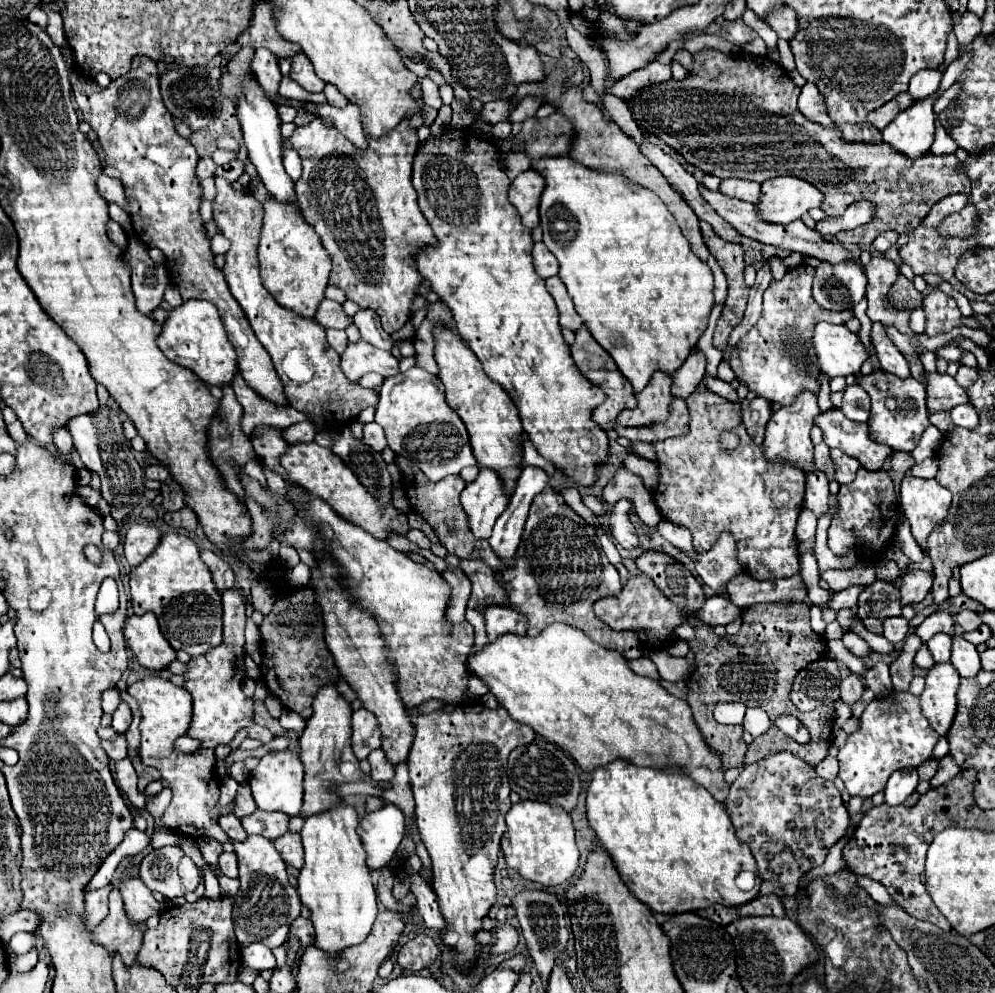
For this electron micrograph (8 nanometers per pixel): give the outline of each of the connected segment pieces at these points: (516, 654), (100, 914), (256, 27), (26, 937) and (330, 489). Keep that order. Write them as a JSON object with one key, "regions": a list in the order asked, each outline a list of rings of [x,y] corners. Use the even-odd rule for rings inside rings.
{"regions":[[[[553,623],[535,637],[503,633],[495,641],[485,643],[477,653],[469,655],[467,669],[487,685],[489,693],[497,697],[499,705],[505,707],[515,721],[529,725],[541,737],[563,747],[585,771],[593,771],[613,759],[627,759],[641,767],[681,765],[695,779],[695,783],[709,789],[719,803],[723,803],[729,793],[729,783],[723,779],[721,759],[703,743],[701,733],[693,723],[689,703],[667,693],[659,681],[635,675],[625,657],[593,643],[577,627]]],[[[105,885],[101,889],[95,889],[95,891],[87,891],[85,895],[85,923],[89,929],[95,929],[97,923],[101,923],[107,915],[107,897],[109,897],[109,891],[113,889],[113,885]]],[[[255,1],[249,27],[245,31],[241,31],[237,43],[251,45],[255,49],[265,47],[265,49],[273,51],[277,57],[293,57],[295,53],[299,53],[301,47],[297,43],[283,39],[277,33],[277,29],[273,27],[273,21],[269,19],[269,15],[271,15],[269,1]]],[[[15,933],[9,941],[9,951],[11,953],[27,953],[31,949],[31,945],[35,943],[35,935],[29,933]]],[[[311,441],[311,443],[295,443],[295,445],[289,445],[287,451],[281,455],[281,465],[283,465],[283,469],[287,473],[287,479],[291,483],[311,491],[313,495],[317,495],[321,499],[327,499],[329,505],[343,519],[363,527],[373,537],[385,539],[389,531],[397,531],[397,533],[403,533],[403,535],[409,531],[407,515],[399,513],[393,505],[377,507],[377,501],[365,491],[365,487],[361,487],[357,477],[341,463],[341,459],[331,449],[325,449],[325,447],[317,445],[315,441]]]]}

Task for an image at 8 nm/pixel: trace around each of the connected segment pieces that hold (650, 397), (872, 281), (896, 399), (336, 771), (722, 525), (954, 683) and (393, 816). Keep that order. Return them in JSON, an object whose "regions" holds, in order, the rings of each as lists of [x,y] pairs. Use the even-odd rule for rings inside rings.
{"regions":[[[[655,371],[653,379],[647,383],[647,387],[635,395],[637,397],[637,407],[635,409],[625,409],[619,413],[617,421],[621,425],[649,425],[649,423],[659,423],[667,419],[667,409],[669,409],[669,399],[671,395],[671,377],[665,375],[663,371]]],[[[875,255],[869,261],[869,265],[865,265],[865,275],[869,279],[869,287],[867,287],[869,319],[881,321],[887,327],[895,327],[901,333],[911,333],[911,329],[909,329],[910,314],[887,305],[887,291],[891,289],[891,285],[895,283],[895,279],[899,275],[897,265],[891,259],[887,259],[885,255]]],[[[883,369],[873,371],[869,375],[855,375],[857,385],[861,385],[871,397],[871,417],[869,429],[871,437],[877,443],[889,445],[893,451],[913,451],[919,443],[921,433],[929,425],[929,411],[926,405],[926,389],[913,377],[901,379]]],[[[327,683],[321,687],[321,691],[317,691],[313,699],[313,715],[307,719],[307,727],[299,739],[301,761],[305,765],[305,803],[301,817],[321,811],[329,799],[339,799],[329,791],[331,783],[357,781],[354,773],[359,768],[359,759],[351,749],[351,713],[351,703],[337,691],[335,683]]],[[[699,385],[687,399],[689,409],[689,429],[685,435],[665,439],[653,443],[657,453],[659,467],[659,485],[653,491],[655,505],[659,507],[663,519],[687,527],[693,535],[693,545],[697,553],[707,551],[721,531],[731,531],[739,543],[739,561],[755,579],[777,579],[777,577],[793,577],[799,573],[799,545],[795,537],[795,523],[799,511],[803,507],[805,495],[805,473],[797,469],[793,463],[769,461],[765,457],[763,445],[757,445],[745,431],[741,421],[741,409],[737,403],[715,395],[707,387]],[[723,431],[733,431],[739,435],[739,445],[735,449],[723,449],[719,443],[719,435]]],[[[939,663],[929,669],[925,679],[927,683],[921,695],[923,715],[939,735],[947,735],[957,711],[957,689],[961,675],[951,663]]],[[[385,803],[361,819],[359,835],[365,843],[369,867],[385,867],[405,835],[405,815],[397,805]]]]}

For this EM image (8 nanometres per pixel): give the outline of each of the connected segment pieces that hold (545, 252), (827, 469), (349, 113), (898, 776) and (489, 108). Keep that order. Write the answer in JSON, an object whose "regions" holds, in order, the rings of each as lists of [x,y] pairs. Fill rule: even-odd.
{"regions":[[[[535,243],[535,247],[533,247],[533,259],[535,259],[535,271],[543,279],[557,275],[559,263],[557,263],[555,255],[549,253],[549,249],[545,247],[545,243]]],[[[825,443],[815,447],[815,459],[813,461],[815,461],[815,467],[819,471],[823,471],[829,481],[835,481],[835,467],[833,467],[833,461],[829,457],[829,447]]],[[[312,102],[308,103],[310,110],[315,114],[318,113],[320,117],[327,117],[327,119],[333,119],[335,127],[353,143],[357,145],[359,149],[365,149],[367,147],[367,141],[365,141],[365,135],[363,135],[363,125],[361,125],[361,113],[359,113],[359,107],[349,103],[347,107],[343,109],[337,109],[331,105],[321,104],[317,105]]],[[[897,771],[889,777],[887,787],[885,787],[885,803],[895,807],[895,805],[903,805],[903,801],[915,791],[919,779],[915,775],[915,771]]],[[[489,101],[483,105],[479,119],[485,123],[497,123],[509,115],[509,103],[507,101]]]]}

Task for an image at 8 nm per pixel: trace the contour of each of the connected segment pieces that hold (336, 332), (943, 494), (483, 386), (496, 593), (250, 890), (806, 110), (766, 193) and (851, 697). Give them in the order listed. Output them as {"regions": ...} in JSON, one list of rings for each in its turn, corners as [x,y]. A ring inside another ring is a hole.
{"regions":[[[[327,329],[327,341],[339,355],[347,349],[347,335],[341,329]]],[[[905,475],[901,481],[901,507],[911,523],[915,541],[927,549],[927,535],[943,523],[951,505],[951,491],[935,479]]],[[[435,325],[435,361],[439,365],[439,379],[445,387],[445,399],[453,411],[463,419],[473,453],[479,461],[479,467],[493,467],[493,471],[501,471],[501,479],[505,479],[505,487],[509,487],[509,495],[515,489],[515,481],[523,469],[521,463],[521,435],[523,427],[519,421],[519,413],[507,391],[491,381],[477,355],[469,349],[469,345],[449,327]]],[[[461,559],[461,569],[469,577],[473,591],[467,607],[483,611],[489,603],[507,603],[507,593],[495,571],[483,559]]],[[[247,835],[245,841],[233,841],[235,855],[239,859],[239,893],[233,903],[233,925],[241,947],[261,939],[271,947],[279,947],[293,919],[301,913],[301,901],[297,891],[289,885],[285,873],[285,861],[273,847],[273,843],[261,835]]],[[[805,83],[801,87],[801,95],[799,95],[799,109],[805,117],[821,123],[823,127],[833,127],[833,121],[829,119],[827,111],[825,111],[825,103],[821,99],[821,93],[817,91],[817,87],[813,83]]],[[[783,175],[783,177],[775,177],[775,179],[767,179],[761,183],[761,201],[757,205],[761,219],[765,217],[769,223],[791,223],[795,219],[799,219],[803,213],[807,213],[813,207],[821,207],[823,201],[823,193],[811,185],[809,181],[801,179],[801,177],[791,177],[791,175]]],[[[849,675],[847,679],[841,681],[841,701],[845,705],[853,705],[855,701],[859,701],[861,693],[863,693],[863,683],[857,679],[857,675]]]]}

